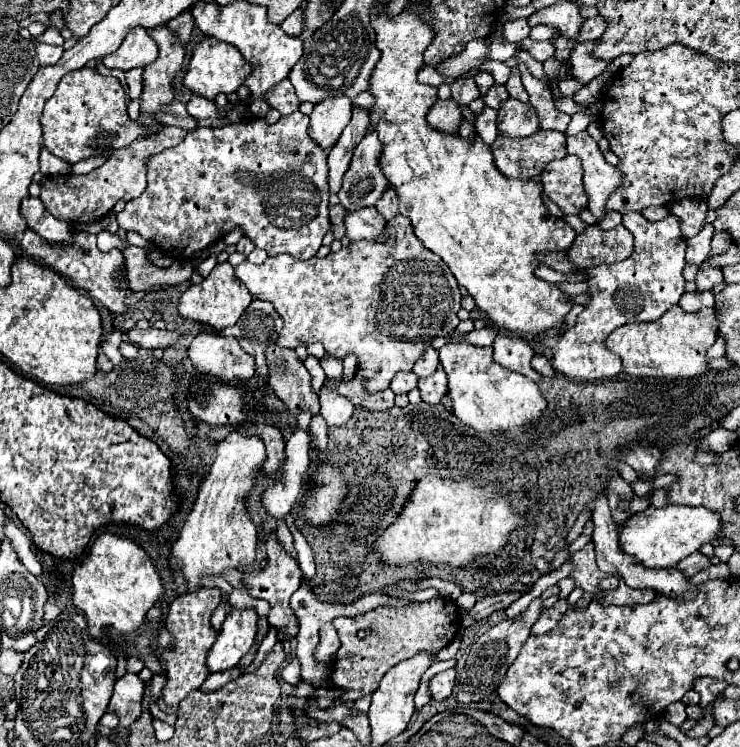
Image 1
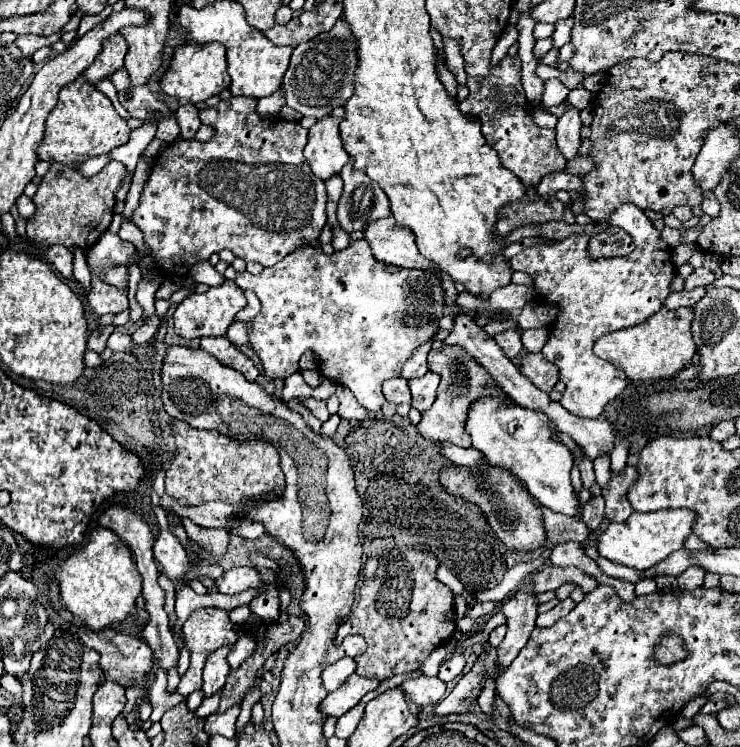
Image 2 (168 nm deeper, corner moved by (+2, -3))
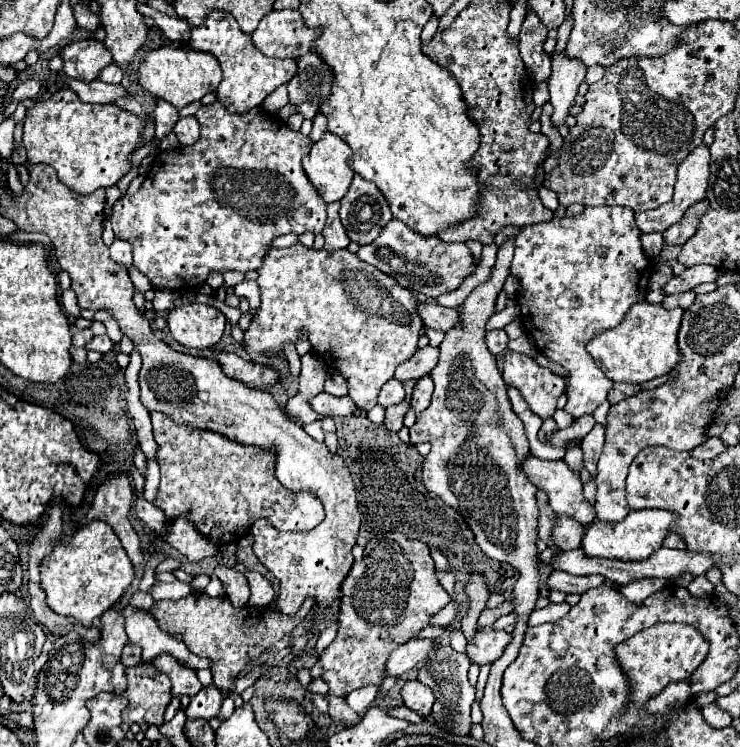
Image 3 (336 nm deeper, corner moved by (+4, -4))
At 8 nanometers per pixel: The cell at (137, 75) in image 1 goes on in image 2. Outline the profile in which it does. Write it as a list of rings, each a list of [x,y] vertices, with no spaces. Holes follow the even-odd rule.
[[[121,68],[121,70],[117,70],[113,76],[111,76],[111,82],[115,84],[115,88],[117,88],[117,92],[123,92],[125,88],[129,88],[131,84],[129,84],[129,74],[125,72],[125,68]]]

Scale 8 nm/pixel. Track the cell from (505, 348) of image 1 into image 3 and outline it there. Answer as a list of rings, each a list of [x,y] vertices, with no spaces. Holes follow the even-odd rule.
[[[493,329],[493,331],[487,331],[487,347],[493,355],[499,355],[499,353],[505,353],[507,351],[507,343],[509,343],[509,337],[503,329]]]

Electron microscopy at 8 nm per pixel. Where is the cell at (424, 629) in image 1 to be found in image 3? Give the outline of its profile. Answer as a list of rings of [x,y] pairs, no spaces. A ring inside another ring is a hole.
[[[399,531],[373,537],[365,545],[363,559],[355,561],[343,579],[339,631],[319,657],[319,667],[325,671],[323,679],[329,685],[329,693],[345,697],[363,685],[381,683],[387,655],[427,627],[429,619],[449,601],[449,593],[435,579],[427,545],[403,537]]]

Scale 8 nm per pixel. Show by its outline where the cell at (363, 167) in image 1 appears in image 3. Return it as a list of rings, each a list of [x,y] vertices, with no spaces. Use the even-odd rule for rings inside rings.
[[[361,175],[353,177],[347,195],[341,199],[339,217],[349,239],[361,247],[375,241],[387,221],[393,219],[383,193]]]

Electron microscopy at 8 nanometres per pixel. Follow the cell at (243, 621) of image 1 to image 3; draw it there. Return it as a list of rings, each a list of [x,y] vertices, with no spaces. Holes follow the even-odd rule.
[[[205,687],[201,689],[189,703],[189,707],[185,709],[187,721],[195,721],[195,719],[213,719],[219,715],[221,709],[221,693],[217,687]]]

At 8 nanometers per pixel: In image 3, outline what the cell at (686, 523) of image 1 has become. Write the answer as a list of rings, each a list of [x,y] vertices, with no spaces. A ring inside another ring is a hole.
[[[643,509],[643,511],[629,511],[629,515],[619,523],[609,521],[595,521],[587,527],[585,537],[581,541],[583,553],[587,557],[601,557],[605,559],[621,559],[621,561],[643,561],[653,551],[663,545],[663,539],[669,535],[669,525],[675,521],[675,513],[661,511],[661,509]]]

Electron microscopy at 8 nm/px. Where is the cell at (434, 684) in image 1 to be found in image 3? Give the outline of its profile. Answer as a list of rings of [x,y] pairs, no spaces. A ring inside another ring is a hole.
[[[417,679],[405,681],[405,685],[401,687],[401,697],[403,697],[403,705],[413,709],[415,713],[419,713],[423,719],[429,715],[431,705],[435,701],[433,691],[425,685],[421,685]]]

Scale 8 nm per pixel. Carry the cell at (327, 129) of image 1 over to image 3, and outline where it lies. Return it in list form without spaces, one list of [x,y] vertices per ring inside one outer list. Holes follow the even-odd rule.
[[[325,133],[319,143],[313,143],[311,153],[301,161],[307,179],[323,197],[325,203],[333,203],[345,197],[355,171],[349,167],[351,149],[343,139],[333,133]]]

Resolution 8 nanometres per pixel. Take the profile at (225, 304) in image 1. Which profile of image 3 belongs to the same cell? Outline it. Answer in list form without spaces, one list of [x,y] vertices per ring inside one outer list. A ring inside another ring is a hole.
[[[183,303],[167,315],[167,325],[173,339],[191,349],[213,347],[221,339],[225,323],[227,321],[223,313],[201,303]]]

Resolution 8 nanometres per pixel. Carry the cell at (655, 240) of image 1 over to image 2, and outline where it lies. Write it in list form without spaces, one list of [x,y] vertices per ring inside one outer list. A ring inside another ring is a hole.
[[[635,204],[617,208],[609,224],[621,226],[633,238],[635,250],[621,258],[589,260],[579,250],[579,240],[587,236],[571,236],[553,244],[539,244],[519,252],[511,266],[531,274],[535,288],[543,302],[557,304],[561,312],[553,322],[549,342],[543,346],[543,356],[559,368],[559,378],[565,382],[561,406],[571,414],[597,418],[603,406],[619,396],[627,386],[627,376],[613,364],[593,354],[593,344],[607,332],[637,326],[653,316],[673,292],[671,280],[675,278],[675,266],[671,262],[671,248],[661,242],[661,232],[653,228],[653,222]]]

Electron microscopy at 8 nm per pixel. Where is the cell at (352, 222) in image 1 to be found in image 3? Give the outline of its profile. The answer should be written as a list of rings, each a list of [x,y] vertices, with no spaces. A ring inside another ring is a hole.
[[[389,221],[375,243],[357,251],[359,259],[375,265],[379,271],[393,277],[399,285],[425,297],[439,297],[441,293],[455,291],[463,279],[475,273],[477,261],[473,259],[465,243],[443,243],[437,237],[419,237],[413,229],[407,229],[403,221]]]

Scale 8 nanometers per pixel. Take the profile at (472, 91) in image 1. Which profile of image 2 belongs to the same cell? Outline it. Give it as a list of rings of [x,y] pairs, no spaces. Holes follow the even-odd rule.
[[[445,40],[444,53],[447,68],[452,73],[456,73],[455,78],[458,84],[465,85],[467,82],[467,75],[464,71],[464,59],[459,44],[457,44],[455,40]]]

